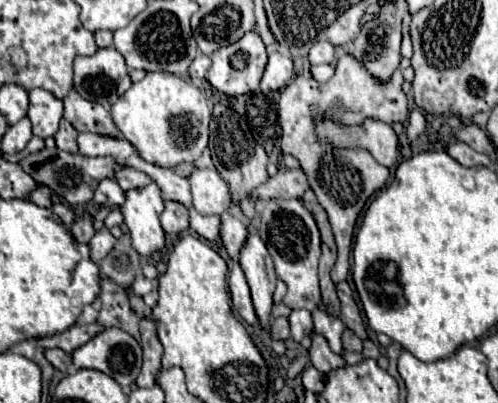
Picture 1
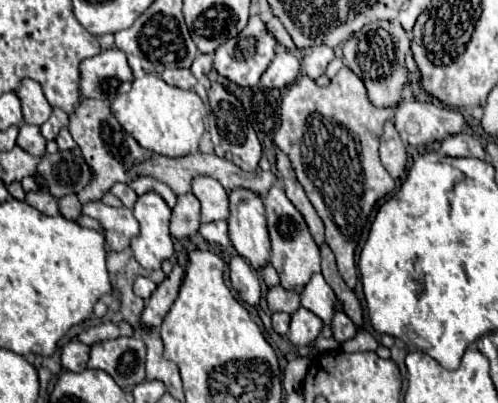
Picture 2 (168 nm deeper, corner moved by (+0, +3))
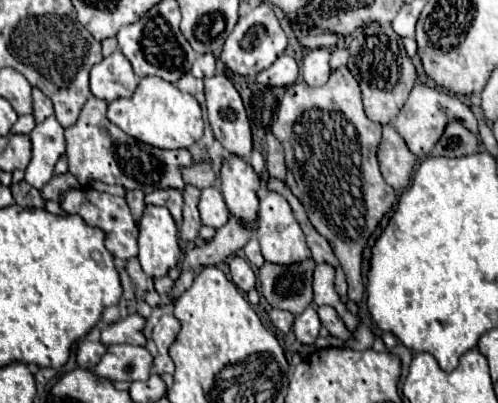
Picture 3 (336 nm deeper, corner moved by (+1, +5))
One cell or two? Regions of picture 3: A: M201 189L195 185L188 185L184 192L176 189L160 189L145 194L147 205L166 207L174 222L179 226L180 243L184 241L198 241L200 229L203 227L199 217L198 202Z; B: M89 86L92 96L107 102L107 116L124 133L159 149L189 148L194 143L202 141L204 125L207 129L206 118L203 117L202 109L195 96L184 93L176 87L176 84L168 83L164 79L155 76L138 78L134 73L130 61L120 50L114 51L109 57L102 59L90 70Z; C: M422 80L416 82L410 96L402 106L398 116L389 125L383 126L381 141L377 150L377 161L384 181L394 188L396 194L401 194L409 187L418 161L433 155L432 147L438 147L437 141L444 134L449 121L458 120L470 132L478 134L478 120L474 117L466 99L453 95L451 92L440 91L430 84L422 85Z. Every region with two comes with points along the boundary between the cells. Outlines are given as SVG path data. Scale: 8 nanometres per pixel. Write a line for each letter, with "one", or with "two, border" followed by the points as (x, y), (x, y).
A: two, border (183, 192), (182, 209), (180, 226)
B: two, border (139, 78), (135, 91), (130, 96), (111, 100), (107, 103)
C: two, border (392, 123), (393, 128), (405, 142), (407, 148), (418, 160)

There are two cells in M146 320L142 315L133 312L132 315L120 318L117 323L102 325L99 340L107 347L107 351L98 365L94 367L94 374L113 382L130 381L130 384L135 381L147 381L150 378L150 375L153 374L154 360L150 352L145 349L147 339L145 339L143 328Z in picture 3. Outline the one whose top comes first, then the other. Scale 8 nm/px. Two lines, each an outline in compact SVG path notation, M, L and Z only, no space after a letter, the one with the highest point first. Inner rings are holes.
M133 312L132 315L120 318L117 323L111 323L108 326L102 325L99 340L107 348L115 344L145 347L147 339L145 339L143 328L145 327L146 320L142 315Z
M115 344L107 348L94 374L113 382L147 381L153 374L154 360L145 347Z

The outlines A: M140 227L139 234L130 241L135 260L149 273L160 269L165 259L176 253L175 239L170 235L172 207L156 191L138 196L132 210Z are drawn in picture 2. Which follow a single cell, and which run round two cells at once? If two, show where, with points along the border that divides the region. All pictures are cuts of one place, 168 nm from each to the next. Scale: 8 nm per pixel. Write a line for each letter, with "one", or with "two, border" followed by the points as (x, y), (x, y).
A: one

